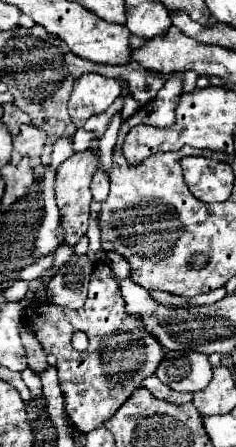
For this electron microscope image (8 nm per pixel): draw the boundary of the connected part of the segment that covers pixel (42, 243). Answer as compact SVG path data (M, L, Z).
M47 166L45 176L43 176L43 200L45 200L45 216L43 216L43 224L39 228L39 236L37 236L37 244L33 250L33 258L39 260L47 254L53 254L59 248L59 208L55 204L55 192L53 192L53 182L55 174L53 168Z

